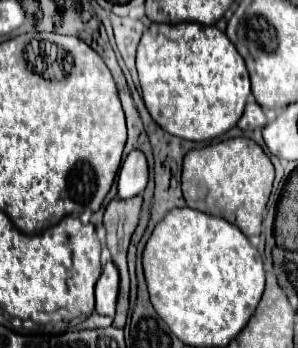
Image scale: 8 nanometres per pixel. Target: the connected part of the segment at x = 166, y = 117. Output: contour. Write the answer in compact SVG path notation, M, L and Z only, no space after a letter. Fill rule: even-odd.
M152 23L138 45L136 69L142 99L152 119L168 133L188 141L208 141L224 135L242 117L250 95L244 59L226 33L200 23Z

